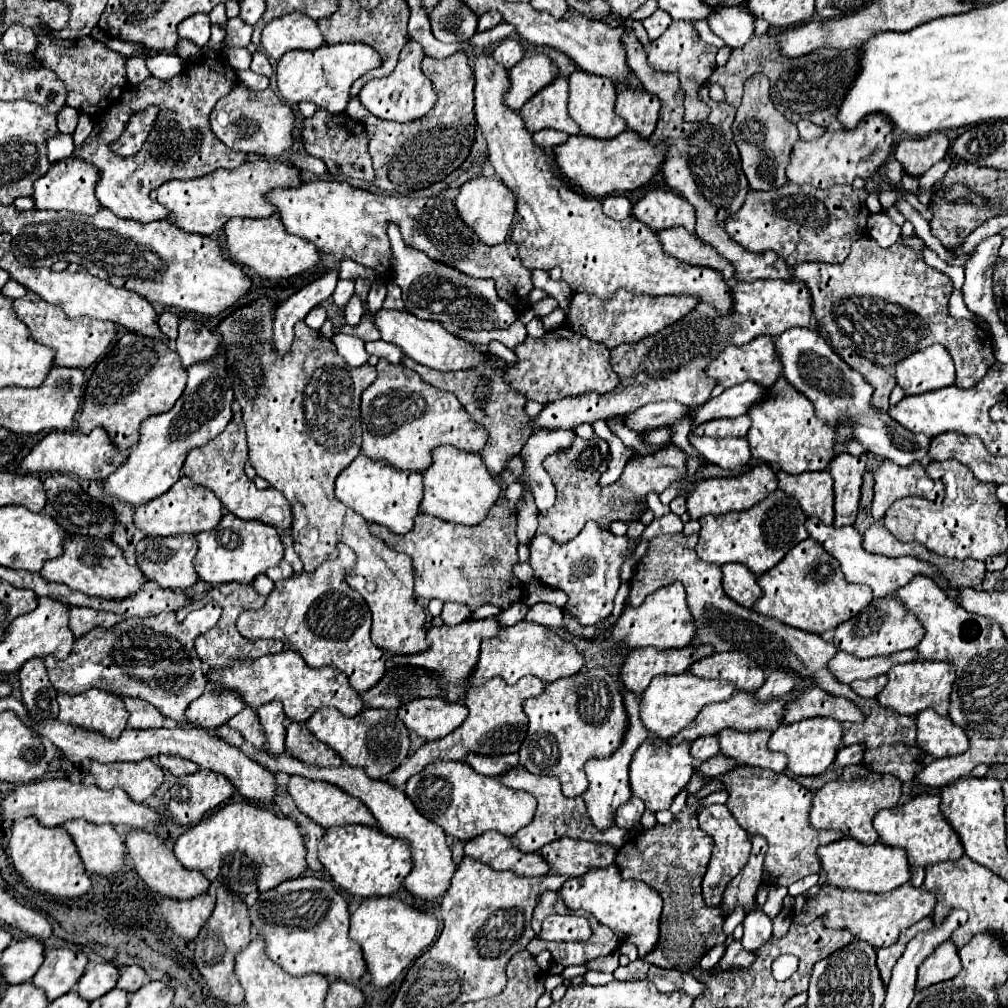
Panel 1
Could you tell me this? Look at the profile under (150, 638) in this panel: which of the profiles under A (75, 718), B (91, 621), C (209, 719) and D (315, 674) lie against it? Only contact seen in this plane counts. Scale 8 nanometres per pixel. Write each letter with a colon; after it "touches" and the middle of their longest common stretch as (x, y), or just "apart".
A: touches (89, 689)
B: touches (100, 627)
C: touches (189, 705)
D: touches (208, 678)

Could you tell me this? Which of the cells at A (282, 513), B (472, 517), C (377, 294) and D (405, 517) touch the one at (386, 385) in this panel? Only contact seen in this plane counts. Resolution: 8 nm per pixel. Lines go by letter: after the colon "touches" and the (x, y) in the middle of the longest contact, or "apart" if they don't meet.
A: apart
B: touches (450, 445)
C: apart
D: touches (390, 464)

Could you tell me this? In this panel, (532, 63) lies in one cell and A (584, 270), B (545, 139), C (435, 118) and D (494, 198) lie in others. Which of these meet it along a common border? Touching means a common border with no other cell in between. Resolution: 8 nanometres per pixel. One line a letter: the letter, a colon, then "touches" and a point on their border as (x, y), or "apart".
A: touches (506, 94)
B: apart
C: apart
D: apart

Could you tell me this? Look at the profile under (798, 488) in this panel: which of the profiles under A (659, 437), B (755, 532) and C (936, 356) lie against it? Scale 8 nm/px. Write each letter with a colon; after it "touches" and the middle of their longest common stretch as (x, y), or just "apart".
A: apart
B: touches (794, 499)
C: apart

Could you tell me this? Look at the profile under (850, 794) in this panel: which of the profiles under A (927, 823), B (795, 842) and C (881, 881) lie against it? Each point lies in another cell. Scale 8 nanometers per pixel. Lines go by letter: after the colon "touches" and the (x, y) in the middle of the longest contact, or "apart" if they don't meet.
A: touches (876, 814)
B: touches (815, 827)
C: touches (861, 842)

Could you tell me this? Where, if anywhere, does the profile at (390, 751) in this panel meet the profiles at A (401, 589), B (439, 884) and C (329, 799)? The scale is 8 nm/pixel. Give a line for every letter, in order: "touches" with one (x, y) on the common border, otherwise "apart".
A: apart
B: touches (365, 771)
C: apart

